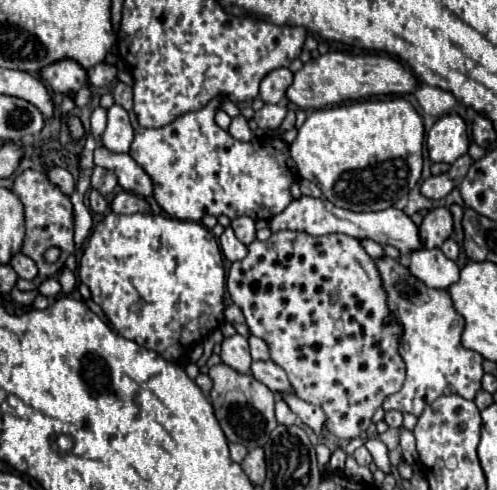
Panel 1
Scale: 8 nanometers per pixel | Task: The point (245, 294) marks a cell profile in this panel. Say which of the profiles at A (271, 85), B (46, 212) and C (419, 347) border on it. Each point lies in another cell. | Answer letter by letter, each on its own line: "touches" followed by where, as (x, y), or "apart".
A: apart
B: apart
C: touches (398, 337)

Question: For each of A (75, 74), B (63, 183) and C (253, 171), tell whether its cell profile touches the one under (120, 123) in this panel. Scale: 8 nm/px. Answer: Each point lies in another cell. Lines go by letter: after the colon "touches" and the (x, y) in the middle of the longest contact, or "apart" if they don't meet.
A: apart
B: apart
C: touches (130, 124)

